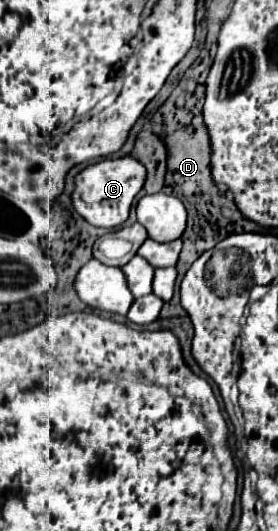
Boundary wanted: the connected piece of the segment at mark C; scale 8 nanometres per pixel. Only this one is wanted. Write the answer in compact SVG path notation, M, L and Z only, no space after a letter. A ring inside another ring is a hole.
M131 156L91 164L75 178L77 184L71 196L73 206L89 224L99 226L99 228L117 228L129 218L131 204L137 192L143 188L145 178L147 178L145 166Z

